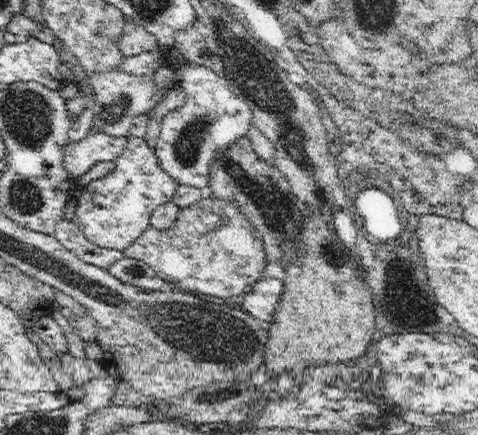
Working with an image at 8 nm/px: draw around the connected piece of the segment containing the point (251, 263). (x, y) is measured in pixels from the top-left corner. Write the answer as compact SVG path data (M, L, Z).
M216 194L178 208L177 219L169 229L147 228L129 247L122 250L122 255L150 265L162 280L172 283L178 289L225 297L227 301L239 299L243 311L257 321L271 321L276 311L275 303L283 289L281 279L265 274L269 258L264 237L236 202L225 197L217 197Z

